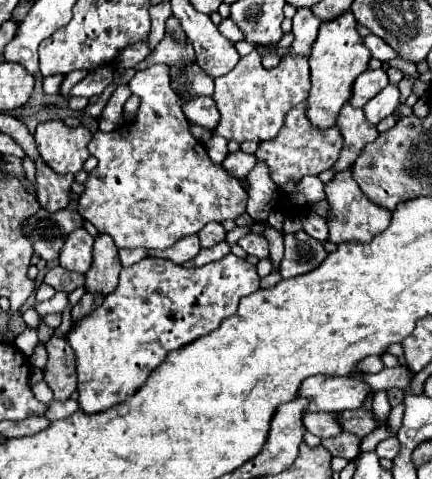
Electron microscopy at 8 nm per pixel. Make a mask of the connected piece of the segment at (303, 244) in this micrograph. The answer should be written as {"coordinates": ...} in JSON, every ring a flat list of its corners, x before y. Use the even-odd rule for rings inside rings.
{"coordinates":[[297,231,285,235,285,255,281,261,281,275,283,279,297,277,303,273,313,271,327,259,327,251,319,239,311,239,311,235]]}

